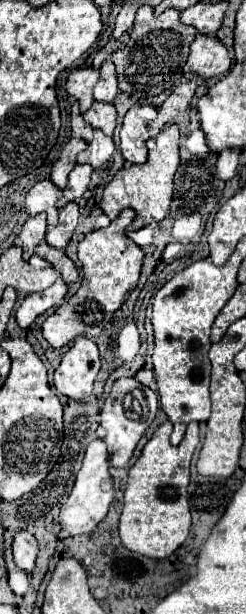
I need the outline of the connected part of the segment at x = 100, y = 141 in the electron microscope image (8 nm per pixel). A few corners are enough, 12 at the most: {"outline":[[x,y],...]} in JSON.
{"outline":[[95,131],[77,163],[101,167],[115,151],[113,139]]}

